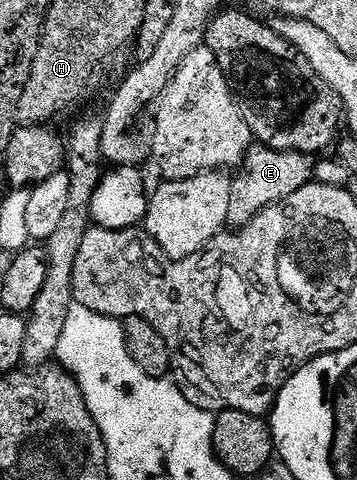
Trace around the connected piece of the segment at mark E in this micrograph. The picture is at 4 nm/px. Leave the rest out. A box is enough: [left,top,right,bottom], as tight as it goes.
[228,143,313,227]

